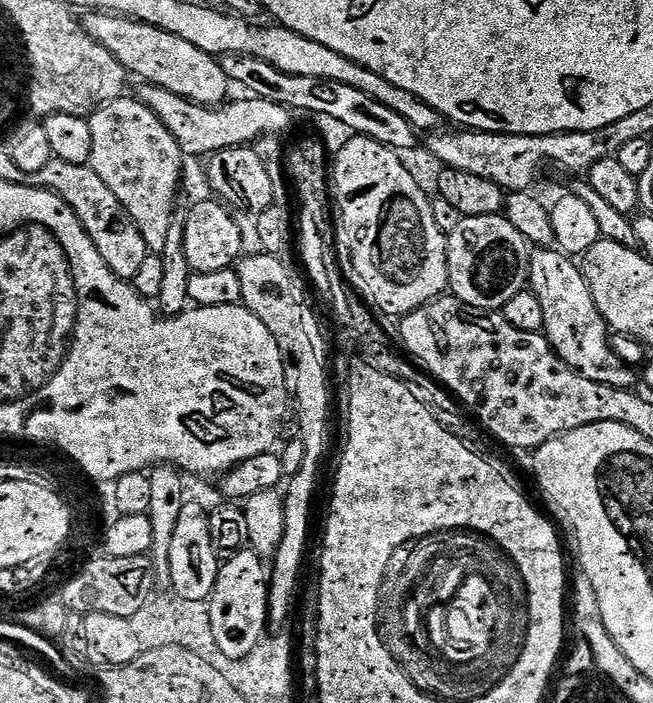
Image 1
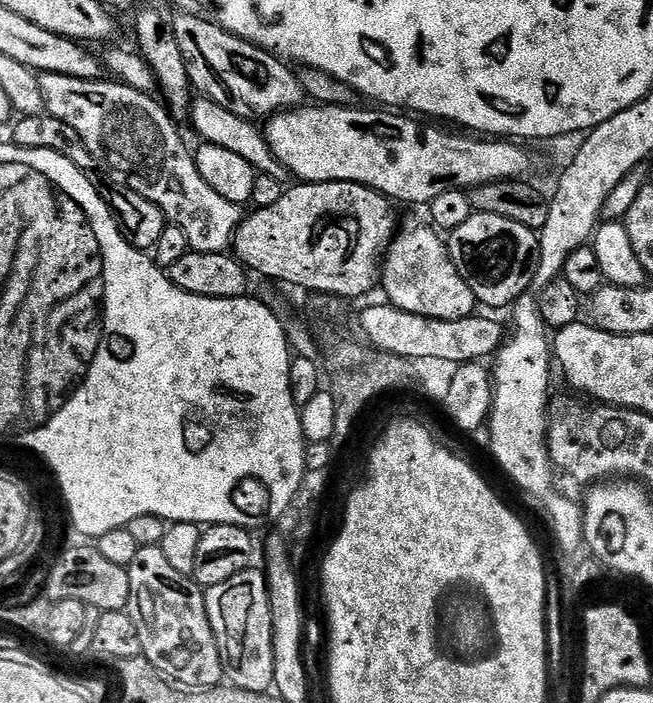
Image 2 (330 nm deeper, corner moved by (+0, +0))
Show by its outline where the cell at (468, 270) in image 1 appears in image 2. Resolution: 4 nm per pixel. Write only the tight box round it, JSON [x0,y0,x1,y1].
[446,212,538,309]

